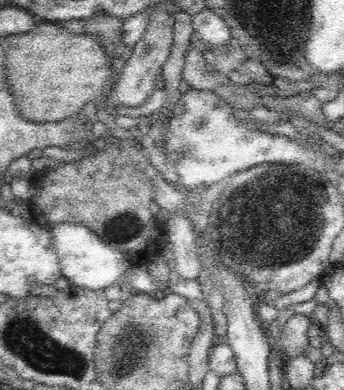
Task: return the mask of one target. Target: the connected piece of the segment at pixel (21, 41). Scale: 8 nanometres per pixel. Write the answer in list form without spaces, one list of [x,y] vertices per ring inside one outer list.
[[[97,14],[86,19],[84,33],[73,34],[67,32],[62,23],[41,20],[32,30],[24,34],[13,34],[4,40],[6,52],[6,82],[10,82],[12,96],[16,100],[16,111],[23,119],[42,124],[58,124],[59,120],[76,116],[83,111],[89,102],[96,103],[103,98],[102,90],[108,84],[112,58],[122,58],[126,43],[122,40],[122,19],[107,15]]]

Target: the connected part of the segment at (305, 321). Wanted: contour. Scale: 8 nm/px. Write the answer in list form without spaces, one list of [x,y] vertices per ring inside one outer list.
[[[295,314],[283,325],[278,349],[286,356],[296,357],[302,355],[309,346],[308,330],[313,318]]]

